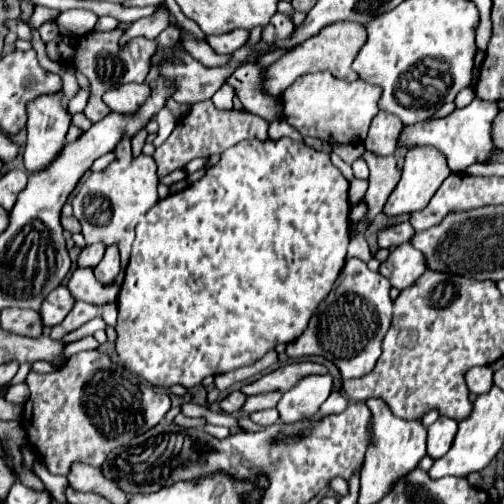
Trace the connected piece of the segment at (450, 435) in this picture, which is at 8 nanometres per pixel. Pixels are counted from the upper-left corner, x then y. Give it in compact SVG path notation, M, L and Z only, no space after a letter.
M440 416L430 428L428 428L428 456L438 460L440 456L444 456L456 436L456 428L458 424L450 418Z

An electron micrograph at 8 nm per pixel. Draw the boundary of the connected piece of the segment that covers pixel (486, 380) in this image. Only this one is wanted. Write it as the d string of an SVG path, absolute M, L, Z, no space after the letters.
M490 366L470 368L466 372L466 384L472 394L486 394L494 384L494 370Z

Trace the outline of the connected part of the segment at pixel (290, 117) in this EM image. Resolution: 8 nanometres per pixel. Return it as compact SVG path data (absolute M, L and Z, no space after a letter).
M314 72L300 76L292 86L280 94L282 116L304 138L318 138L328 144L362 142L368 134L372 118L378 114L380 88L364 84L364 80L346 82L330 72Z

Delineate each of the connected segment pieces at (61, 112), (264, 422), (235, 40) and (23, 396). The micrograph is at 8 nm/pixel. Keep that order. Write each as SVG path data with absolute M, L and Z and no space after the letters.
M58 94L40 96L28 104L28 124L26 124L28 140L24 144L24 164L26 164L28 174L36 174L36 172L44 170L46 164L56 160L56 156L60 154L60 150L66 144L68 126L70 126L70 116L68 116L66 108L62 106L62 96L58 96Z
M272 408L272 410L260 410L260 412L252 412L250 414L250 420L254 424L258 424L258 426L272 426L274 422L278 422L278 418L280 418L280 414L276 412L276 408Z
M232 30L228 34L220 34L220 36L208 36L206 42L214 48L214 52L218 54L232 54L238 48L242 48L242 44L248 40L248 32L246 30Z
M22 382L22 384L14 384L8 388L6 392L6 400L12 402L12 404L24 404L28 400L28 386Z

